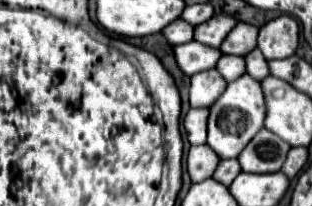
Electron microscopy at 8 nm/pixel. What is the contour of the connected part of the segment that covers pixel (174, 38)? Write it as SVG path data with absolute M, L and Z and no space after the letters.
M177 19L177 21L169 23L169 27L165 27L163 35L167 37L167 41L169 41L171 45L181 45L181 43L193 39L193 31L195 31L193 25L189 25L189 23L183 21L183 19Z

